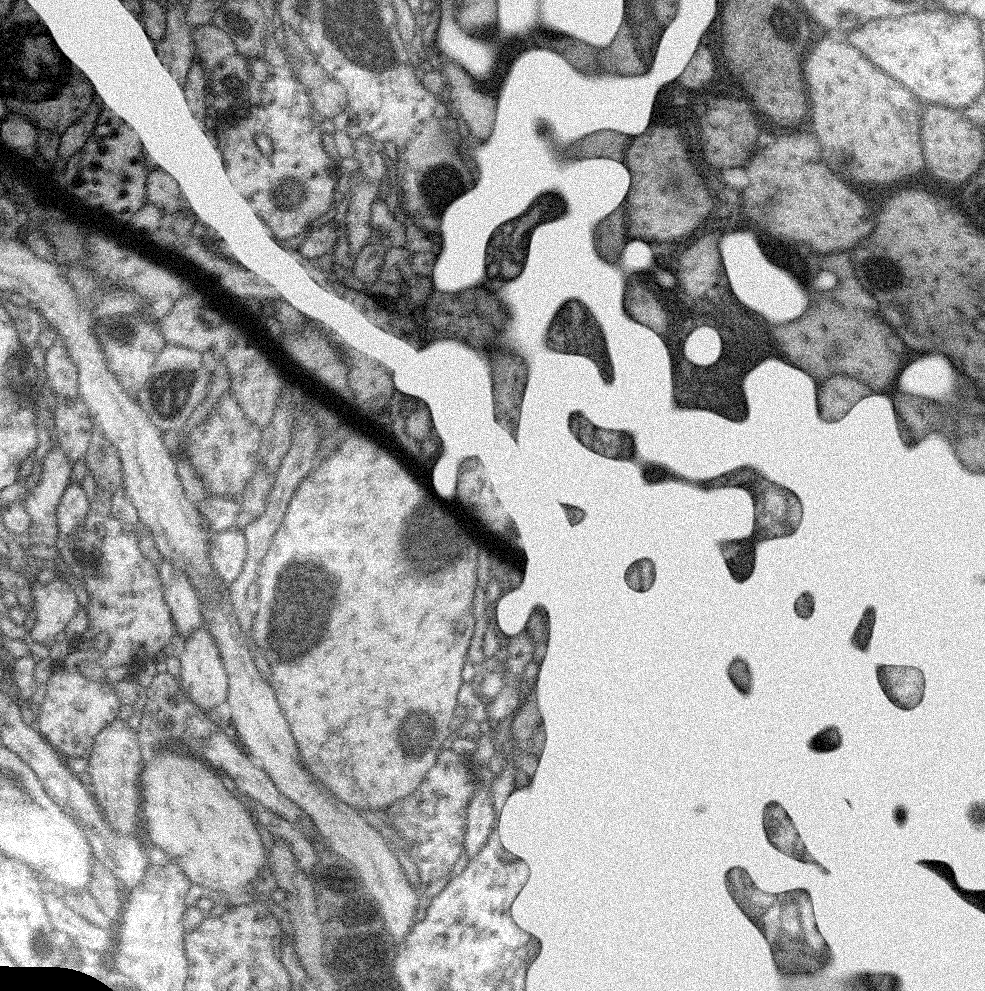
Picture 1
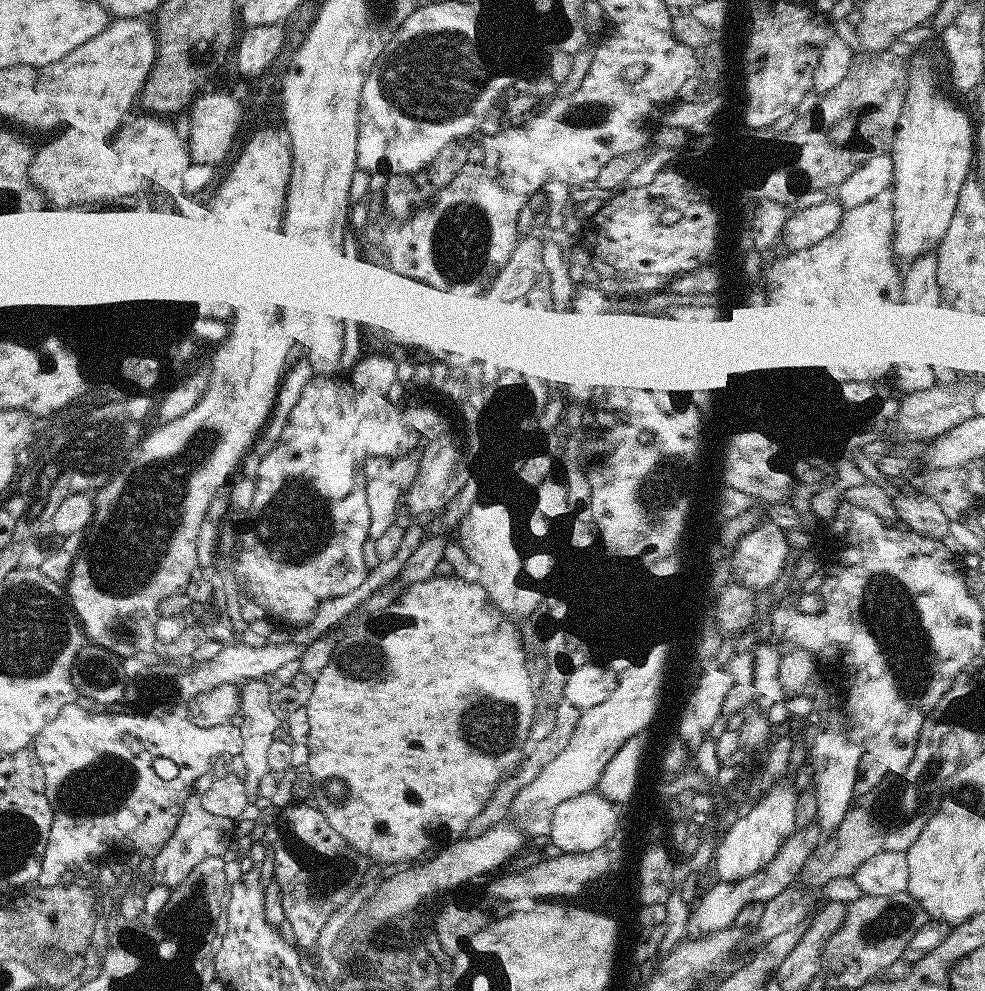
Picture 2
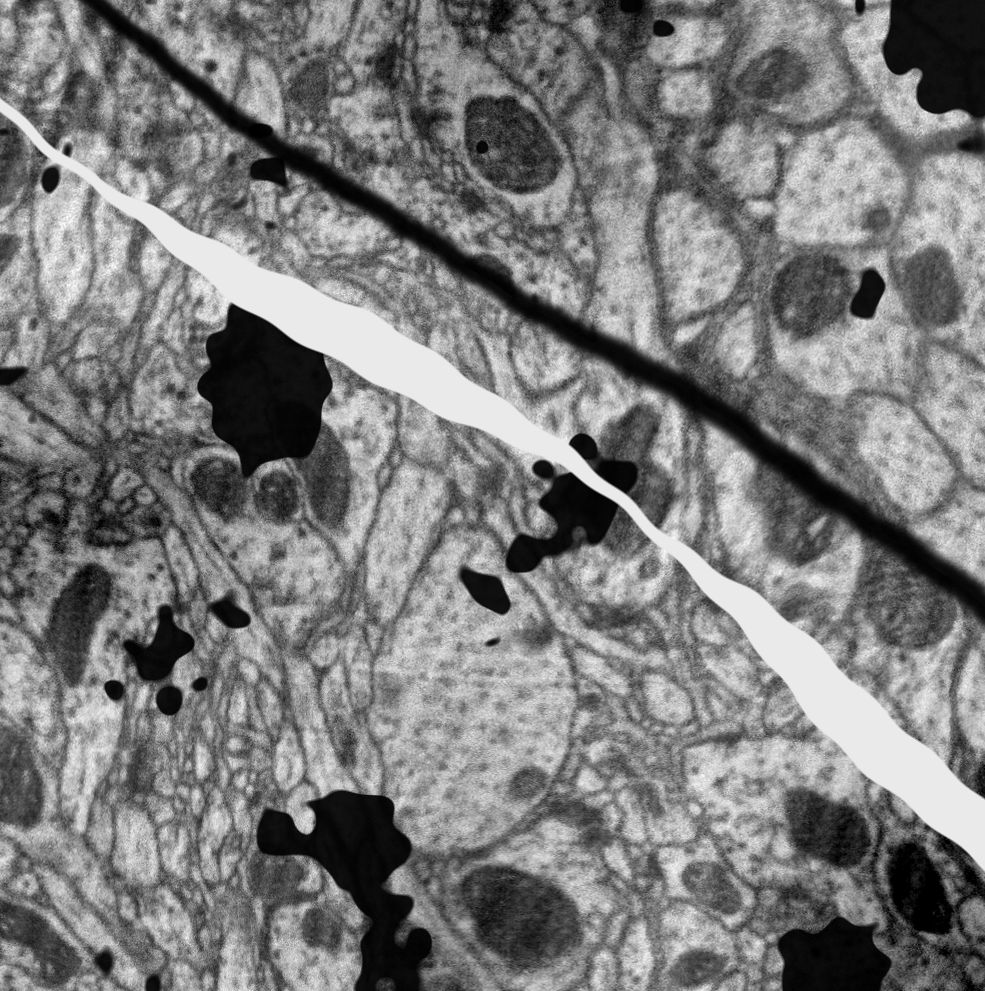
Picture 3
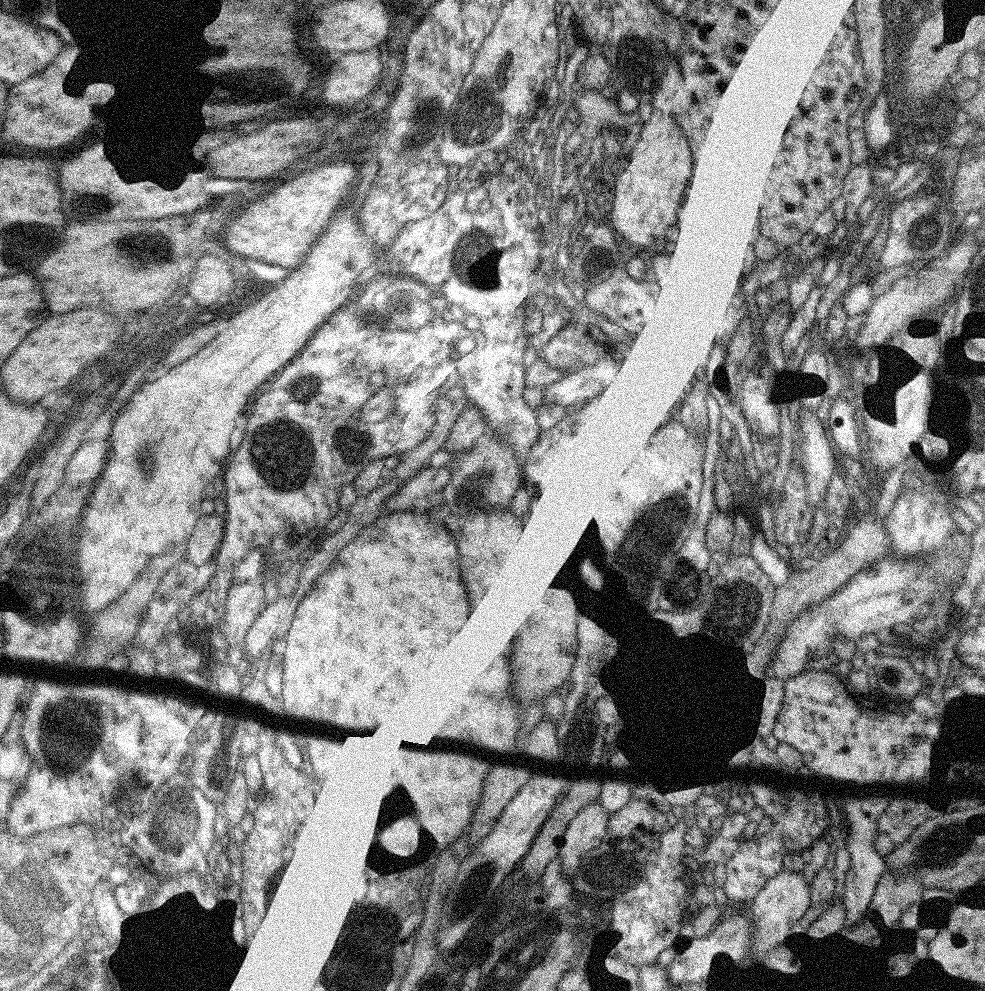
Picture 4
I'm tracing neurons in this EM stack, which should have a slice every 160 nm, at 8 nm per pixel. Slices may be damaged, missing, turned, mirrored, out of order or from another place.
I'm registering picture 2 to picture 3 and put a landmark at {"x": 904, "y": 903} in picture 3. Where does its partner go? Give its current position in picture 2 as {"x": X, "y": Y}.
{"x": 19, "y": 865}

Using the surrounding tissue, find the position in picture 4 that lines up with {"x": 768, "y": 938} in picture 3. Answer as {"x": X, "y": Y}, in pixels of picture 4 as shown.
{"x": 113, "y": 872}

